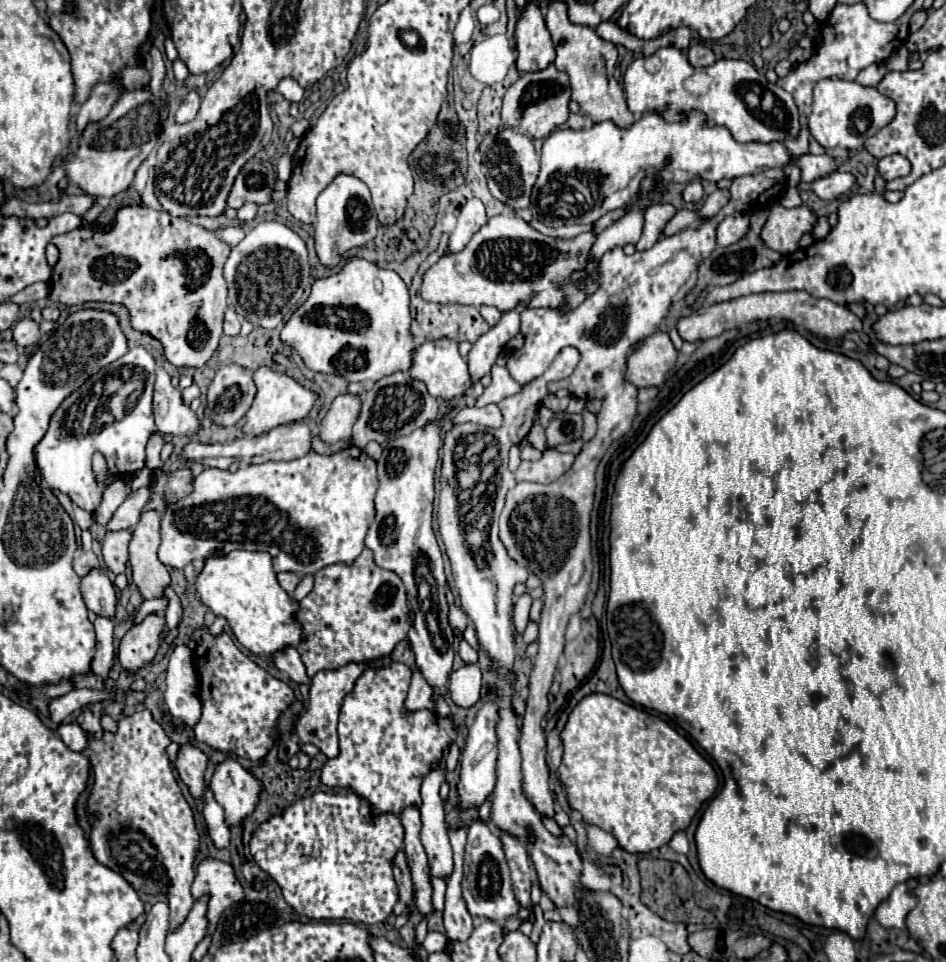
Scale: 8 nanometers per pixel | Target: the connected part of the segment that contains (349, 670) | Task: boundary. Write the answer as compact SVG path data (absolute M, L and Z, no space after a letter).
M349 663L337 671L319 671L315 677L311 677L311 687L309 687L309 701L305 705L305 711L297 717L293 733L297 735L299 745L313 743L319 747L327 757L337 757L339 755L339 745L337 745L337 715L343 703L343 697L353 689L359 673L367 669L367 663Z

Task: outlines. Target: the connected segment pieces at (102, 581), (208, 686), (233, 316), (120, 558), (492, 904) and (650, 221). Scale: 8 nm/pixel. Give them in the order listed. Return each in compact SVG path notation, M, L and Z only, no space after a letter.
M91 569L81 577L81 595L89 611L105 617L115 615L115 587L103 569Z
M205 627L197 629L193 639L197 641L197 649L193 651L195 663L197 663L197 671L199 671L199 693L201 693L201 705L203 705L203 715L199 725L193 727L193 733L197 737L197 741L203 741L219 751L233 751L239 757L245 757L249 761L261 761L267 751L273 745L273 727L277 717L281 715L281 711L285 711L293 697L293 691L289 689L287 683L271 677L265 669L261 669L257 663L253 663L249 657L245 657L239 647L233 643L233 639L227 633L221 633L219 637L209 635L209 631Z
M227 309L227 311L225 311L223 333L225 333L225 335L237 335L237 333L239 333L239 329L241 329L241 317L239 317L235 311Z
M115 531L107 533L103 541L103 561L117 575L125 571L125 563L129 557L129 539L131 531Z
M481 819L473 821L467 831L467 847L465 847L465 875L463 875L463 899L471 915L487 917L491 921L503 921L515 913L519 913L519 903L513 895L509 867L503 855L501 839L493 835Z
M651 205L645 209L645 225L643 225L643 235L637 241L637 251L651 249L651 245L657 243L665 223L675 215L673 205Z

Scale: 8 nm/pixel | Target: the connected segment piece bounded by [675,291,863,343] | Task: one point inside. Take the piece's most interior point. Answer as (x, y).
(823, 317)

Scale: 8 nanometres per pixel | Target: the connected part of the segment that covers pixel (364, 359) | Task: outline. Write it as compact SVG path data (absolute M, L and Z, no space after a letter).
M349 257L341 271L315 279L307 301L289 317L283 325L279 339L283 345L291 347L305 363L307 369L341 375L347 381L367 381L375 383L395 371L407 371L411 367L411 349L415 349L409 333L409 291L391 269L383 269L367 259Z

